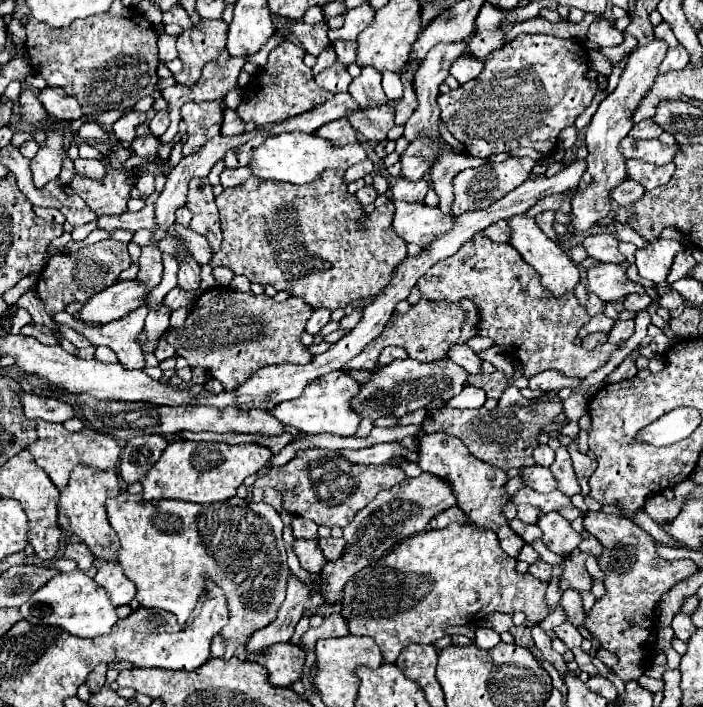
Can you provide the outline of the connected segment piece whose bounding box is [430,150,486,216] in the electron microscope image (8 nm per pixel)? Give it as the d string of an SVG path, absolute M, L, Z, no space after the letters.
M442 150L436 156L436 160L432 162L432 168L430 168L430 184L432 184L432 190L440 198L438 208L446 216L450 216L450 206L454 202L454 192L452 192L454 176L464 168L476 168L484 162L486 160L482 160L482 158L472 158L470 154L454 154L450 150Z

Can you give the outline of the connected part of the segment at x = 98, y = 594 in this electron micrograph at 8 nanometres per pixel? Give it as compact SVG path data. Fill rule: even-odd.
M78 568L68 574L58 574L48 584L44 584L36 594L32 594L32 598L24 606L20 606L20 612L22 612L24 620L28 620L32 624L58 626L80 638L104 636L112 630L112 626L118 620L116 608L112 606L106 588L98 586L94 582L94 578L86 576Z

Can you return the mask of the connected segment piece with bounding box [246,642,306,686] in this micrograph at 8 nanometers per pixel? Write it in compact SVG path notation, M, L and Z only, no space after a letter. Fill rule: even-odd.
M290 642L274 644L262 652L246 656L246 660L258 662L264 668L268 668L268 674L270 674L268 680L274 686L292 686L292 682L300 680L302 668L304 668L304 658L306 658L306 654L298 646L292 646Z

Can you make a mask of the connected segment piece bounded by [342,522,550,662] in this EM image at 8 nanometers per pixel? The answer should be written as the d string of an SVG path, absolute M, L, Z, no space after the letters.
M452 522L444 530L430 530L404 540L394 552L372 562L364 570L356 572L344 588L342 614L352 626L350 634L370 636L380 646L384 662L396 662L398 654L410 644L434 644L446 632L446 626L466 626L472 620L480 620L492 612L524 612L528 622L540 624L550 608L544 598L548 584L532 578L532 574L520 576L516 572L516 560L506 558L500 548L498 536L490 528L478 528L476 524Z

